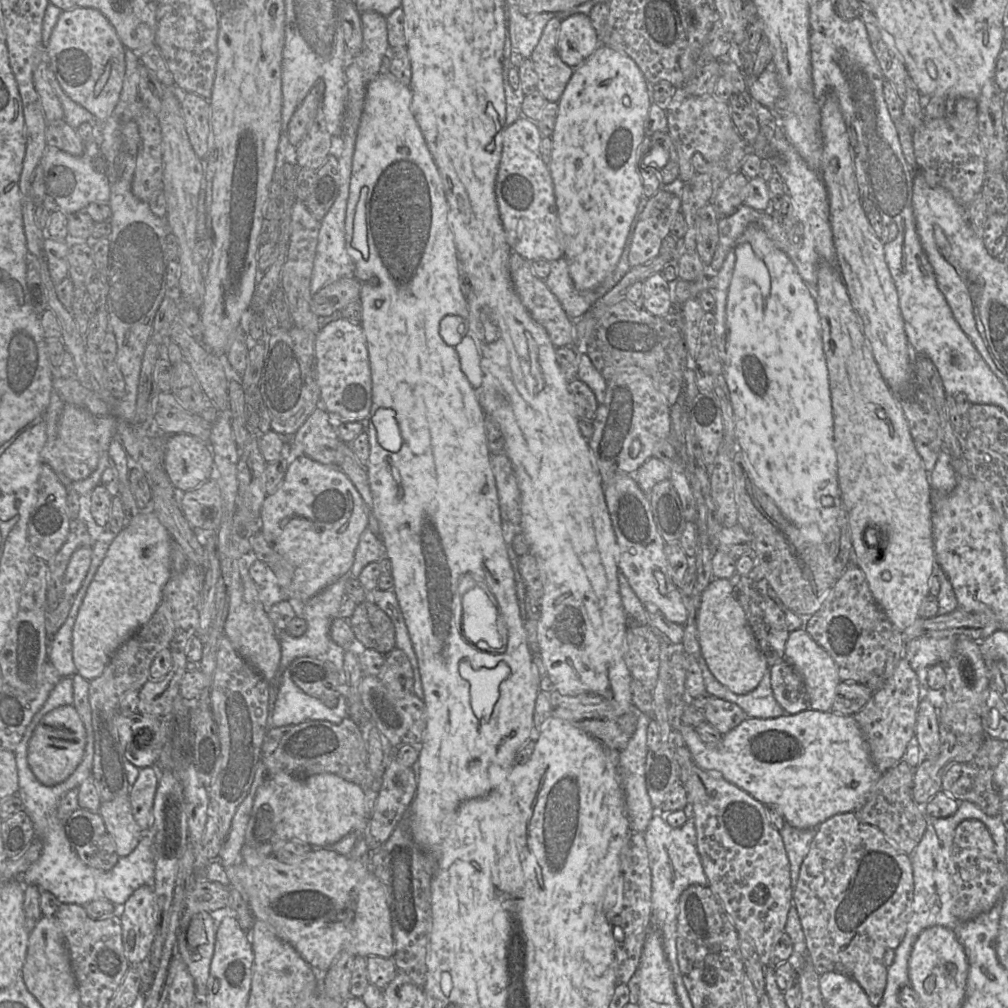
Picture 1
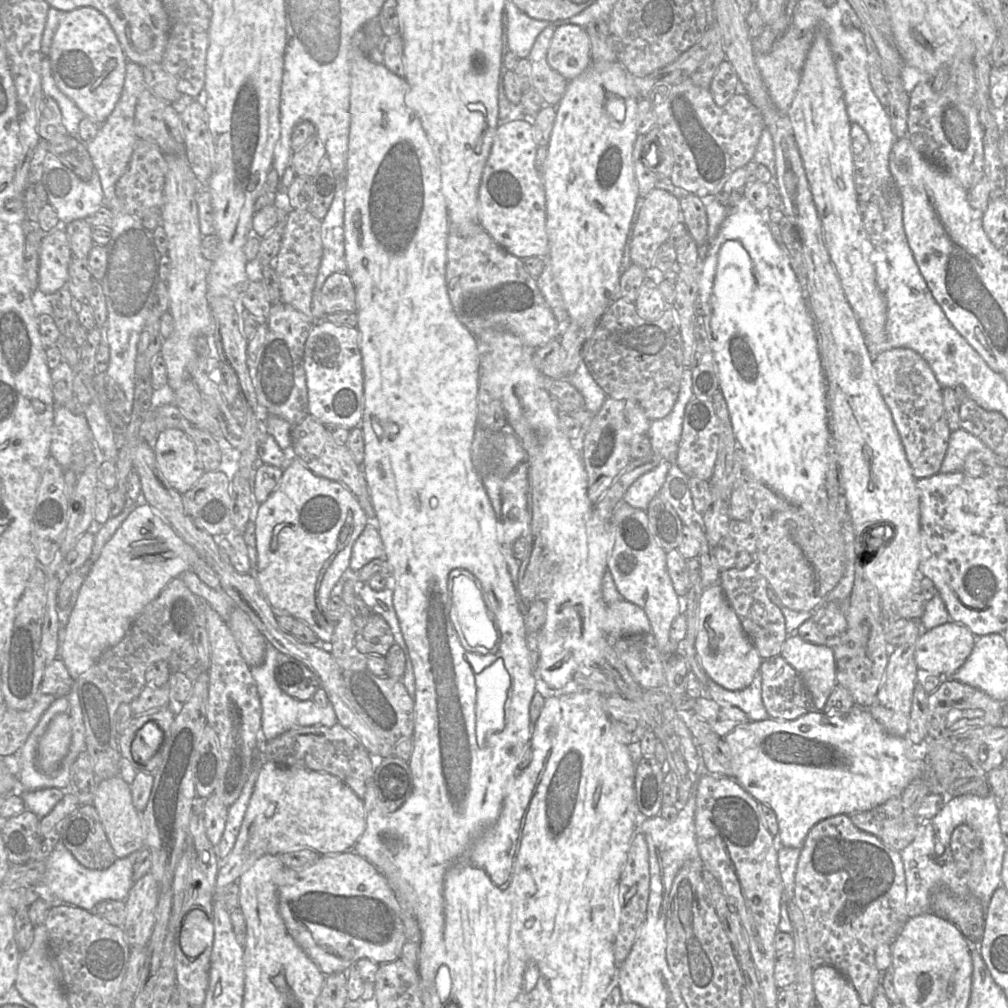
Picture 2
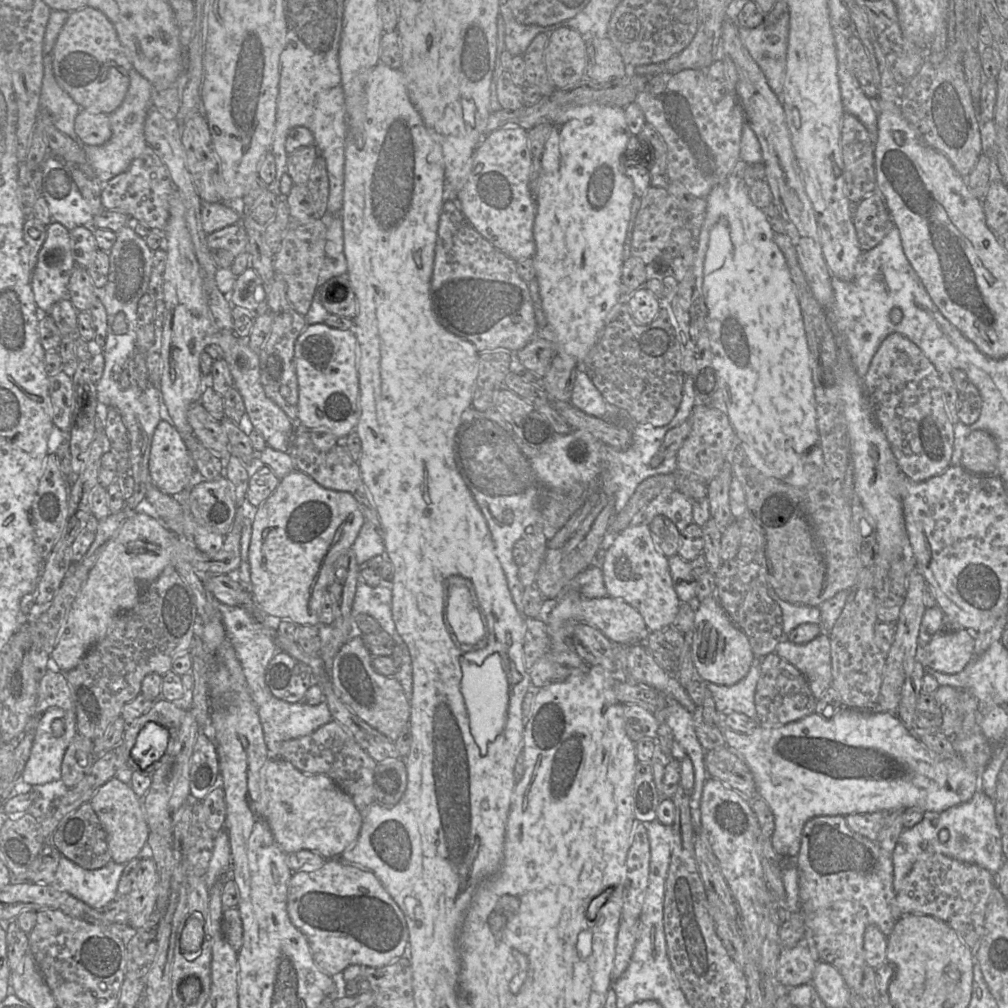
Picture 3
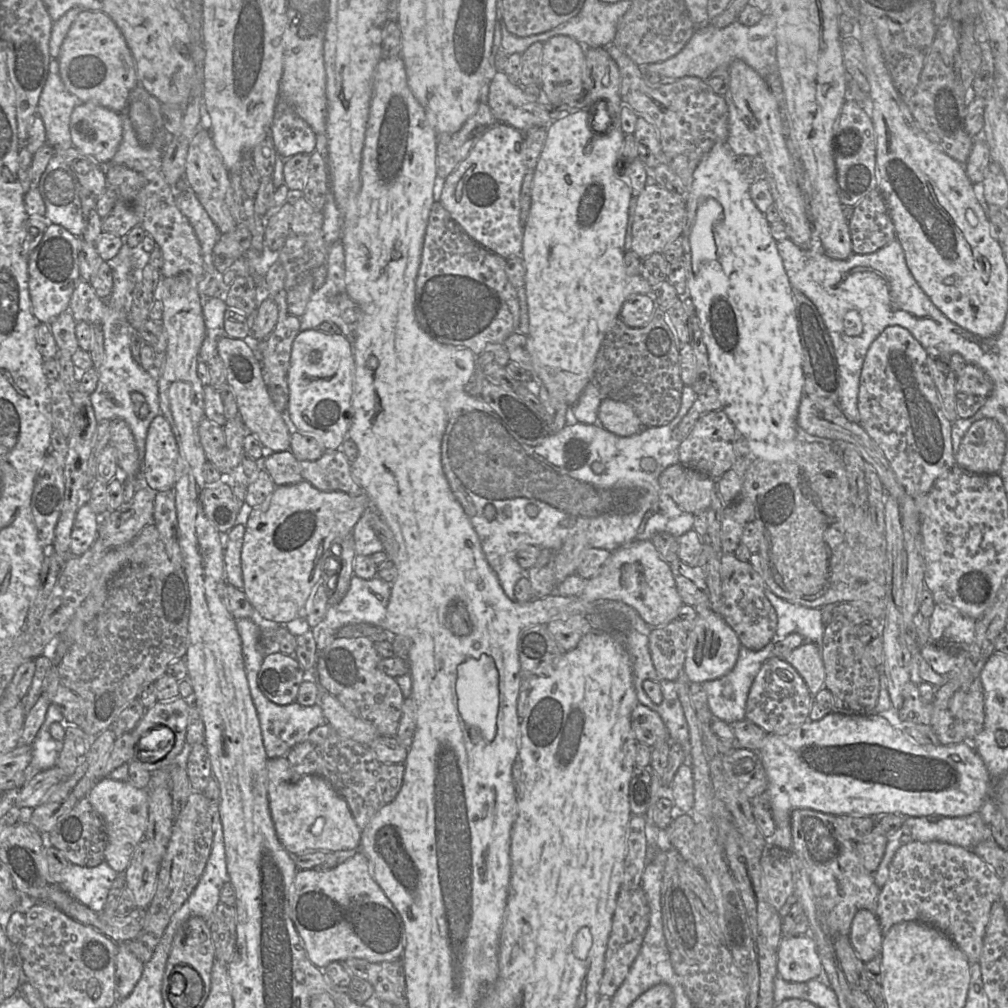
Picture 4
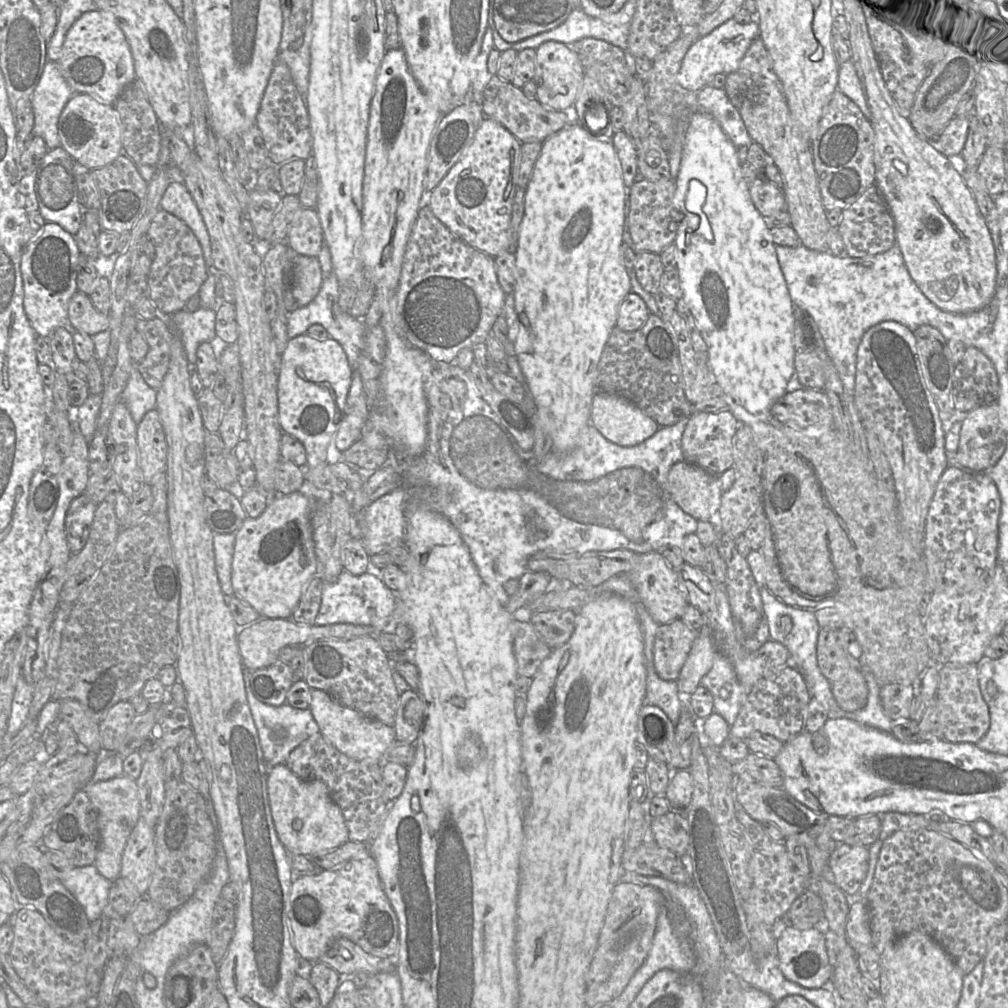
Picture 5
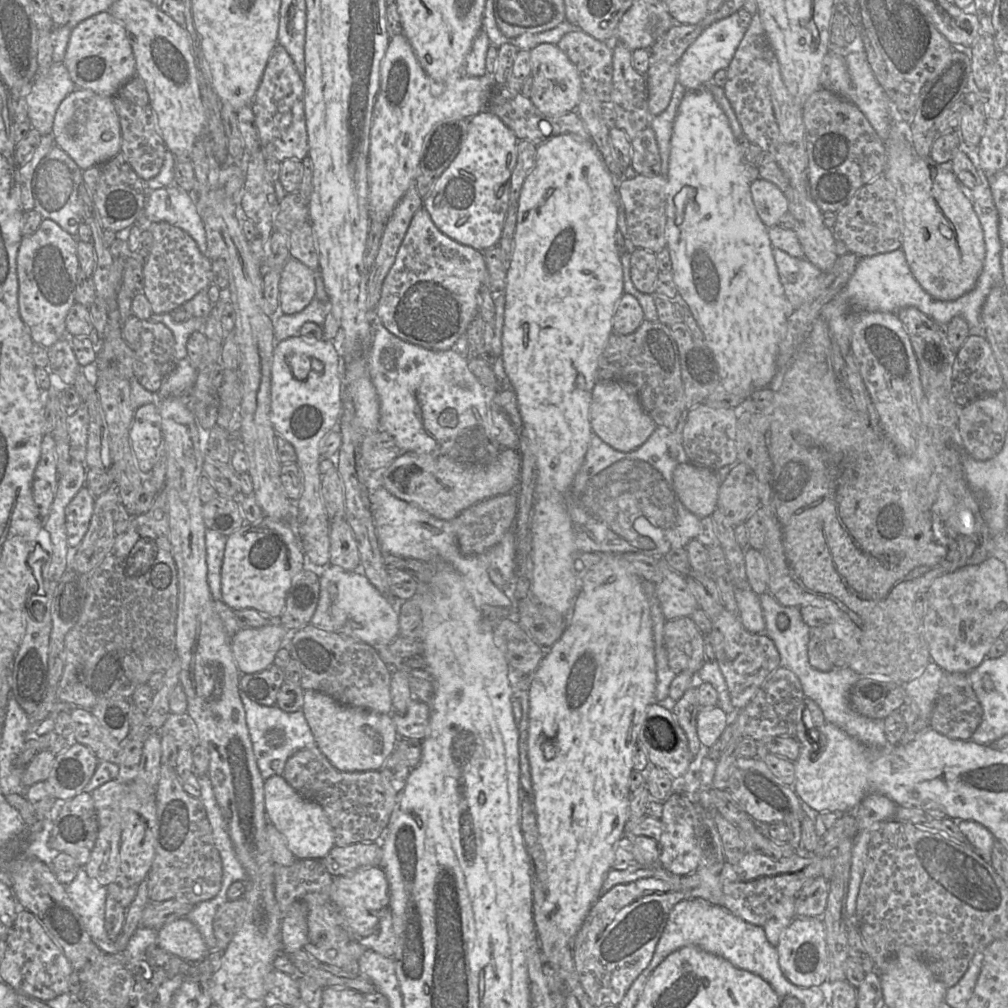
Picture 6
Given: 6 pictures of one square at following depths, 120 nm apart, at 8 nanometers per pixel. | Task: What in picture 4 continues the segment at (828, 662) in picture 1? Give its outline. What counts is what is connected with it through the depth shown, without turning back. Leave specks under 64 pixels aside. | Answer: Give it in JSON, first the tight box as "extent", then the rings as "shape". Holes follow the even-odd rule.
{"extent":[783,642,825,696],"shape":[[[804,642],[783,659],[801,675],[813,696],[824,687],[825,667],[818,645]]]}

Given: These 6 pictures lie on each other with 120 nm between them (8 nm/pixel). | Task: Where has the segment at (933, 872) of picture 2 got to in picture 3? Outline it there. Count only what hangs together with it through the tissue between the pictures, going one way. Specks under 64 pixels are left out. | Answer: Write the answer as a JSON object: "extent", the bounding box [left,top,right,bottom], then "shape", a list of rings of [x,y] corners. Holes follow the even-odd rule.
{"extent":[893,789,1005,892],"shape":[[[978,789],[967,802],[934,813],[924,813],[923,819],[911,828],[904,829],[893,850],[893,887],[895,892],[902,889],[902,881],[913,864],[933,854],[943,854],[958,861],[976,864],[996,875],[1005,857],[1002,847],[1002,833],[995,817],[995,801]]]}

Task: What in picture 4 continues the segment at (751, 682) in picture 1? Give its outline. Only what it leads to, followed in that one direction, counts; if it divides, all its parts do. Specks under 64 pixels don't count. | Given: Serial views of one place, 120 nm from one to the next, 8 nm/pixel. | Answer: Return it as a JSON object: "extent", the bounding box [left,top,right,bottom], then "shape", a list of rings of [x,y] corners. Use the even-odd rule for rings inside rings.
{"extent":[684,612,740,684],"shape":[[[714,612],[708,616],[698,616],[692,629],[688,631],[684,677],[689,683],[701,684],[724,677],[734,668],[740,647],[739,638],[722,616]]]}

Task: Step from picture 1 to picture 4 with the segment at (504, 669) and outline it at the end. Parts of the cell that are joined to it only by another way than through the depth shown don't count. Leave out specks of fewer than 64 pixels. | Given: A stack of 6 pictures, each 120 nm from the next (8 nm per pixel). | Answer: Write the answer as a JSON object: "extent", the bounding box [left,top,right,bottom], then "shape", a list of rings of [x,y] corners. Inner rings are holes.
{"extent":[456,654,499,742],"shape":[[[483,654],[480,659],[469,659],[458,666],[456,682],[458,710],[469,729],[474,729],[487,742],[491,742],[497,733],[497,715],[499,710],[499,673],[495,661]]]}

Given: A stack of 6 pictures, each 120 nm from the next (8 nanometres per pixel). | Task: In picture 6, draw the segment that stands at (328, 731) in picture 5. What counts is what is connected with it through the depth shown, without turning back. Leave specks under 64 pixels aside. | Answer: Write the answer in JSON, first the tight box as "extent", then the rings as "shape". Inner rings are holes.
{"extent":[301,690,399,771],"shape":[[[305,690],[301,710],[314,735],[316,746],[341,771],[380,770],[399,738],[392,714],[346,705],[320,691]]]}

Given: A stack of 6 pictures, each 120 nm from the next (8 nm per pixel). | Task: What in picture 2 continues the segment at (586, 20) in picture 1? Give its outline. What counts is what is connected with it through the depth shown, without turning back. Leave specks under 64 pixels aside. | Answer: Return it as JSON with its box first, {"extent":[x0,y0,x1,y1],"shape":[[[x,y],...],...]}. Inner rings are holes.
{"extent":[547,24,591,81],"shape":[[[563,24],[555,29],[547,61],[552,69],[571,81],[591,64],[591,43],[586,28]]]}

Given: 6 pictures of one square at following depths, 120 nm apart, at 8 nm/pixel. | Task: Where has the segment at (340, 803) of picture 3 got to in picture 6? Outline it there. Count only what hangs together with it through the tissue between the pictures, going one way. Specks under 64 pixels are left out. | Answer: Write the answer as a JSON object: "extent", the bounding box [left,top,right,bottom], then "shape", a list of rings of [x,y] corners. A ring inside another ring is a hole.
{"extent":[264,776,334,859],"shape":[[[282,776],[265,780],[264,802],[268,821],[283,835],[287,848],[297,859],[322,859],[334,847],[333,828],[321,805],[302,797]]]}

